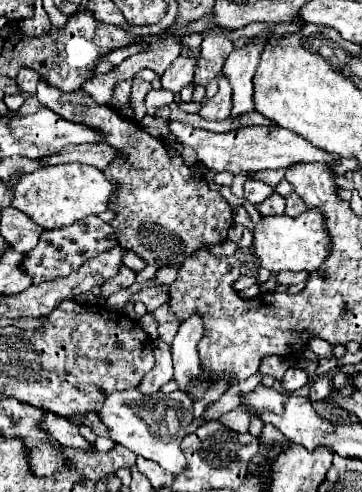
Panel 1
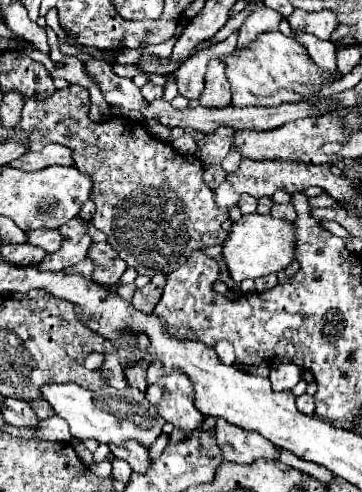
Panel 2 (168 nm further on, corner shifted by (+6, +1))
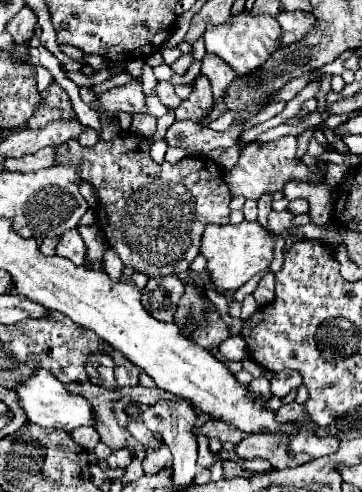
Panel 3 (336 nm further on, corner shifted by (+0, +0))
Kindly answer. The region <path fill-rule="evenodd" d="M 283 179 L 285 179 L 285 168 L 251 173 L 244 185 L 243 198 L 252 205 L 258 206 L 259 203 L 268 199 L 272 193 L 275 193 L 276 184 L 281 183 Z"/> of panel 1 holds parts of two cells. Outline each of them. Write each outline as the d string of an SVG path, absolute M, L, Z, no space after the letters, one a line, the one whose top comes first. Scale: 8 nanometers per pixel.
M285 168L256 171L256 173L251 173L249 176L256 181L266 183L266 185L275 188L276 184L281 183L285 179Z
M250 176L247 177L243 198L252 203L252 205L258 206L259 203L268 199L272 193L275 193L274 188L266 185L266 183L256 181L250 178Z

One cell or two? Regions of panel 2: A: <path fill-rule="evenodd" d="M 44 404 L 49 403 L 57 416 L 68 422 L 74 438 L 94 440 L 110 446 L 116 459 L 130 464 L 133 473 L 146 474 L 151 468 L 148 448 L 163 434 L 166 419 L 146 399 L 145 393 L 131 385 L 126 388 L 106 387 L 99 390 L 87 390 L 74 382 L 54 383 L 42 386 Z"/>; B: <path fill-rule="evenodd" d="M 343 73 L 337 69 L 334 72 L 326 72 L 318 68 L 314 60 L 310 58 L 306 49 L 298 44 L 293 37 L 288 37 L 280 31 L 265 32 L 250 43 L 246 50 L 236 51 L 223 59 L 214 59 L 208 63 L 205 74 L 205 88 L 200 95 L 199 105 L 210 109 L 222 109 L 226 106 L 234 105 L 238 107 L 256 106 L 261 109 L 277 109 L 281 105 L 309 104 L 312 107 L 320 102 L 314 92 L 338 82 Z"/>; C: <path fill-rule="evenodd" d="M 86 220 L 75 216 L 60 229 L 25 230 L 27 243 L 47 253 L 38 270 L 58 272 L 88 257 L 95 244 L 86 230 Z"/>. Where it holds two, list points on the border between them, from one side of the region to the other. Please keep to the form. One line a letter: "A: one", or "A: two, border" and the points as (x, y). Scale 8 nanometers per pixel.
A: two, border (110, 446), (112, 444), (122, 445), (127, 440), (134, 440), (147, 448)
B: two, border (223, 59), (228, 82), (232, 104)
C: two, border (59, 229), (58, 233), (61, 236), (61, 242), (56, 250), (47, 253)

